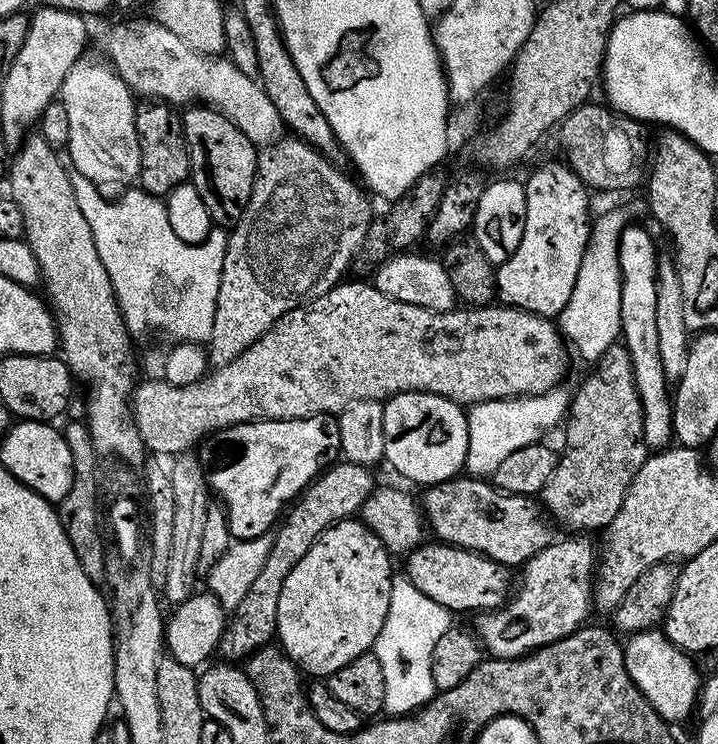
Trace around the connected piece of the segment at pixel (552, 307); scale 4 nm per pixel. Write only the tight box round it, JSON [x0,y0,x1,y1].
[496,163,592,317]

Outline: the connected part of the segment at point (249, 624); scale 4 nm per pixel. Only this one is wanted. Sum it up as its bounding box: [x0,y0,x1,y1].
[218,462,378,661]

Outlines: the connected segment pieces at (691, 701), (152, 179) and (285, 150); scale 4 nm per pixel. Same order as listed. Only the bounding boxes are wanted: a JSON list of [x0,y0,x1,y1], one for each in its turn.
[[623,630,702,722],[136,98,190,197],[206,138,374,366]]

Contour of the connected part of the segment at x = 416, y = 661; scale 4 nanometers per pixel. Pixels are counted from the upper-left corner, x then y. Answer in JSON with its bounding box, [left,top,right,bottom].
[374,575,450,718]

